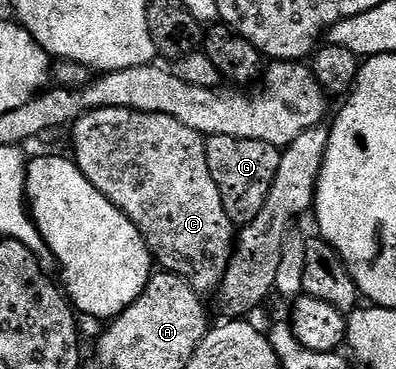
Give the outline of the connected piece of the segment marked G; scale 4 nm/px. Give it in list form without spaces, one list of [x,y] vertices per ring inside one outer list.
[[[216,134],[210,135],[206,143],[209,172],[213,172],[213,180],[217,184],[217,192],[221,192],[221,204],[229,220],[239,228],[248,226],[261,212],[261,208],[265,208],[269,188],[279,171],[280,147]]]

